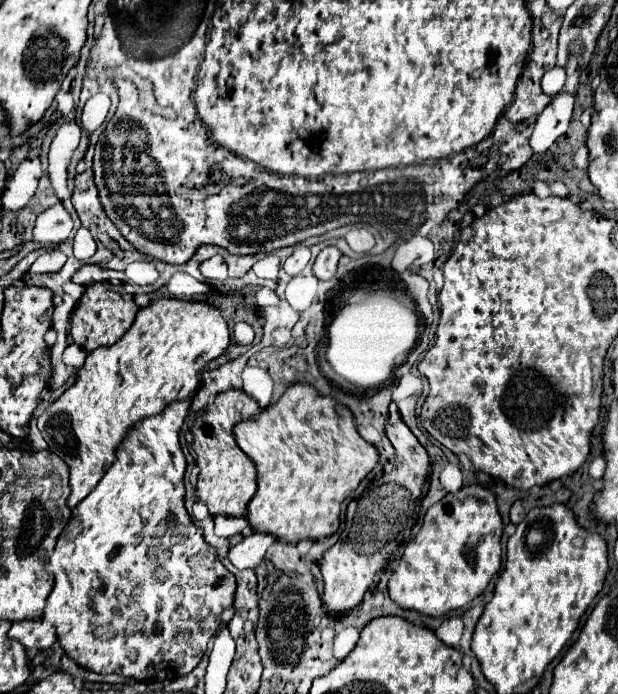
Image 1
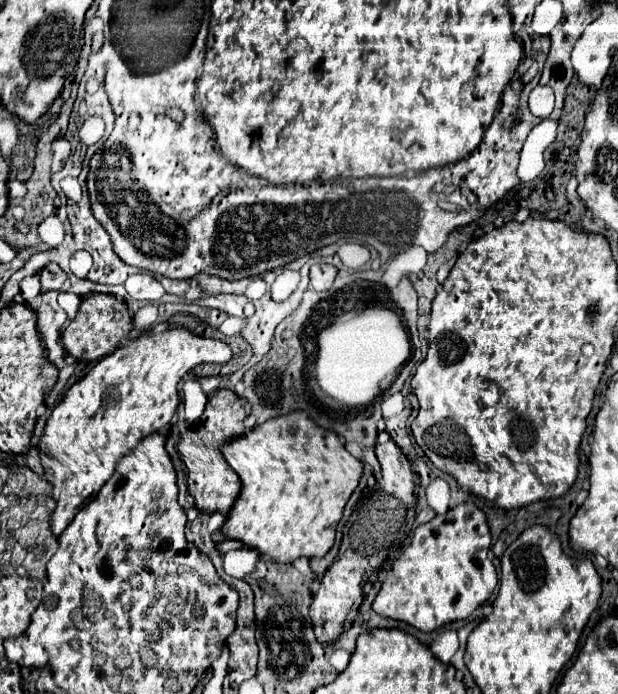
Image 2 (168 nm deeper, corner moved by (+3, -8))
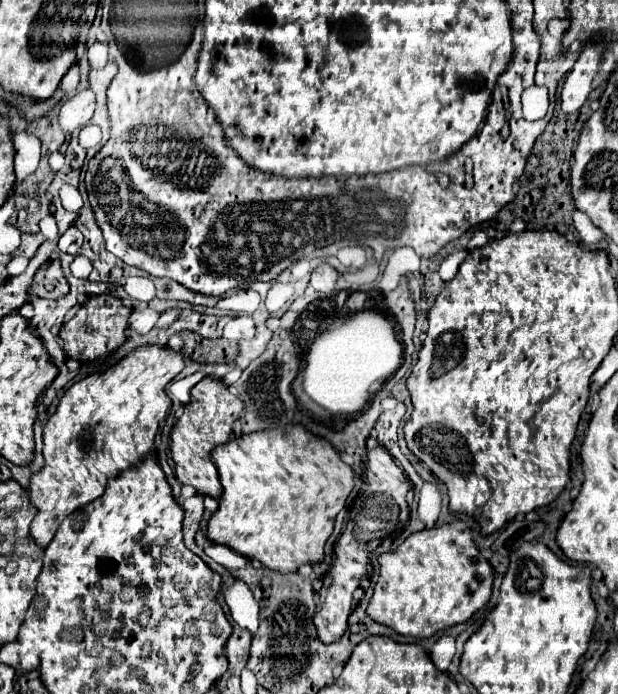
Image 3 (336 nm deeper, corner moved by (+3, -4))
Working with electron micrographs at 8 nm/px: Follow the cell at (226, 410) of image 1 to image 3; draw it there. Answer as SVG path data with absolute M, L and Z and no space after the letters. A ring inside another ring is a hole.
M211 376L203 378L191 390L191 400L185 404L185 412L171 430L171 450L175 460L175 474L181 484L193 486L201 496L221 498L221 482L217 476L217 466L211 460L211 450L225 444L233 436L233 424L243 412L243 400L235 396L221 380Z

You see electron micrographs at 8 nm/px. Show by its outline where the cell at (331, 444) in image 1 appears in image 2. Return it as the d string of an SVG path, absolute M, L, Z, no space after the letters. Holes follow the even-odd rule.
M291 412L289 416L267 420L243 436L225 442L221 452L241 480L241 492L221 526L225 538L239 540L249 548L255 548L261 556L269 556L281 564L289 564L301 556L321 558L329 552L335 542L335 528L343 516L343 508L363 474L361 460L345 450L335 432L319 428L305 412Z

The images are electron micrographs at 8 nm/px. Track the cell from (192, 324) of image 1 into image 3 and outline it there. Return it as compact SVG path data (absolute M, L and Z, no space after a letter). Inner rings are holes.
M141 346L103 372L73 384L43 428L45 466L31 478L31 500L39 514L31 536L47 546L59 524L77 508L103 494L107 480L137 464L155 444L155 436L173 406L165 386L183 370L185 354L169 346Z

